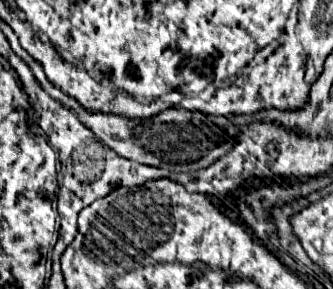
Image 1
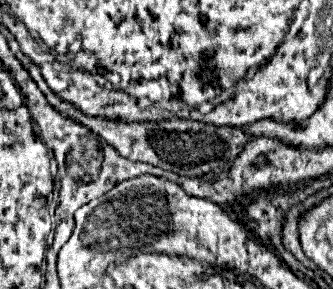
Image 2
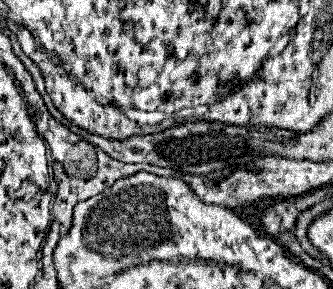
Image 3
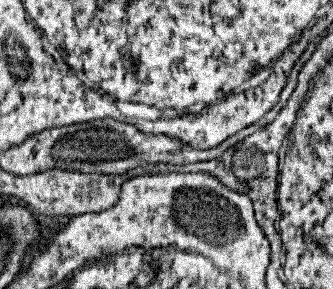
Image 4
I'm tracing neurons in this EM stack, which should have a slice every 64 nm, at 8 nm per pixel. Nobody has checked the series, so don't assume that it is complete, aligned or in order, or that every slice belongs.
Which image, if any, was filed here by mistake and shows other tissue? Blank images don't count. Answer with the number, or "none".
none

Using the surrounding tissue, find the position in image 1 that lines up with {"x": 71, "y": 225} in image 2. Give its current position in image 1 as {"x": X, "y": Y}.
{"x": 74, "y": 224}

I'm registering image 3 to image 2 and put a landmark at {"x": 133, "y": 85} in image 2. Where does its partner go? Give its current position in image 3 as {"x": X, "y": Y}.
{"x": 123, "y": 96}

